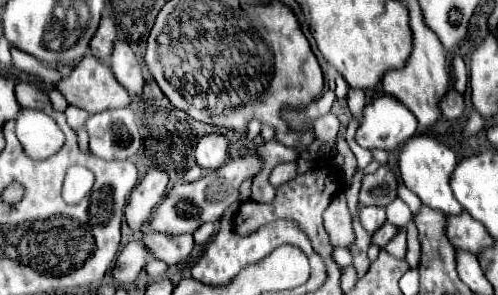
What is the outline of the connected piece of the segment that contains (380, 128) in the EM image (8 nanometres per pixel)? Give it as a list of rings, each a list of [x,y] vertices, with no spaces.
[[[389,94],[373,98],[365,106],[365,120],[355,134],[355,142],[363,148],[395,150],[417,132],[417,122],[411,110],[395,102]]]

